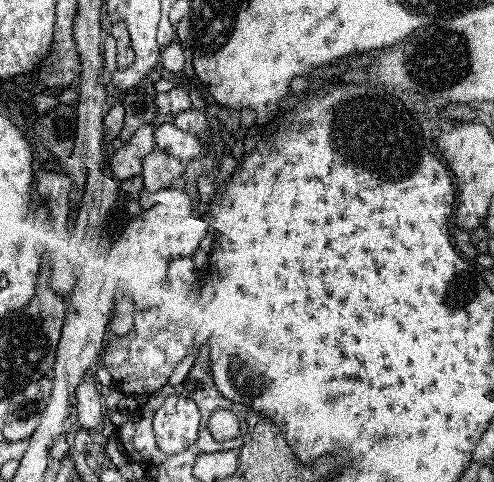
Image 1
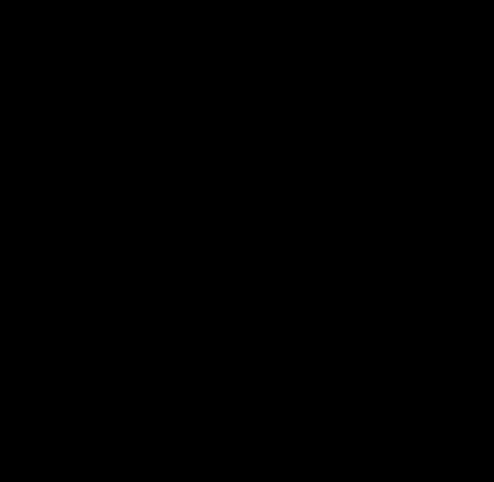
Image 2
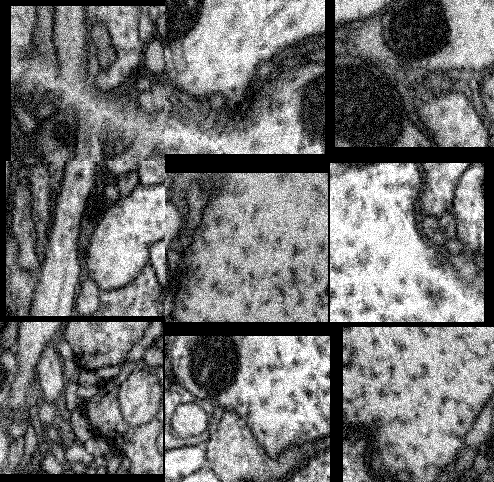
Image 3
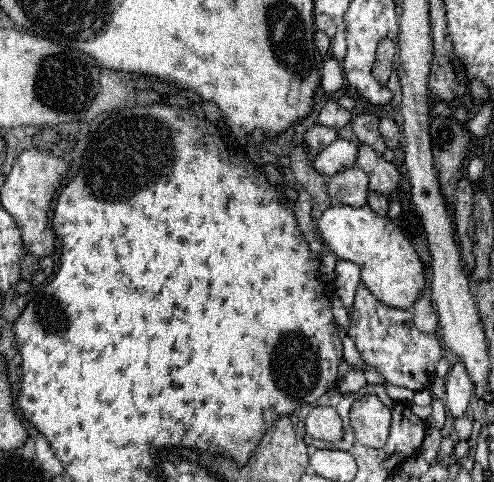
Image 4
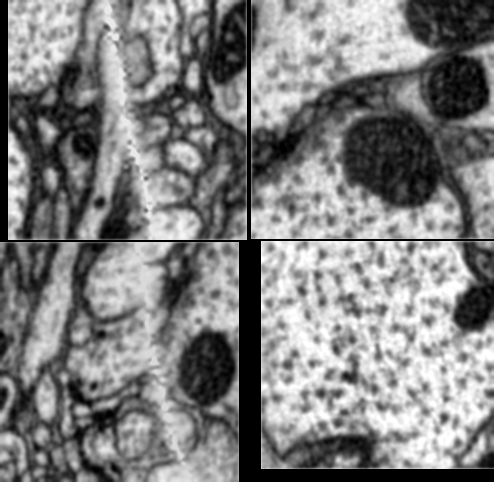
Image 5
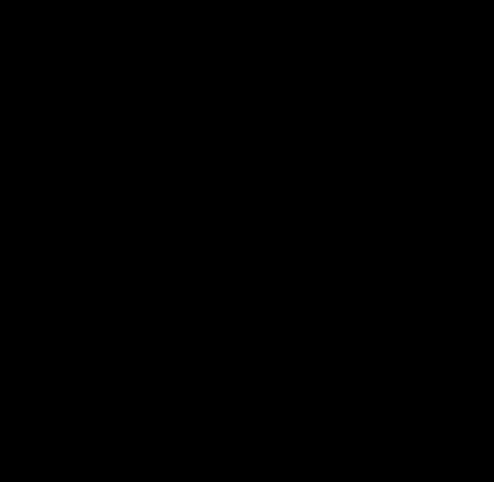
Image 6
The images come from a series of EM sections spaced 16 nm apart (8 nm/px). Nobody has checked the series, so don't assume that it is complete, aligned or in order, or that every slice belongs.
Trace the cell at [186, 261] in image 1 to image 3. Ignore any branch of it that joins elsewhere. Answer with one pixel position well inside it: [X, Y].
[164, 259]

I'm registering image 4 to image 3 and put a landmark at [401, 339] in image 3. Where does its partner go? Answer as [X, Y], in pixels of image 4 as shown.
[120, 363]

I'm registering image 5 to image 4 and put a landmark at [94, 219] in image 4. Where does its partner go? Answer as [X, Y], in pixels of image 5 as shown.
[424, 223]

